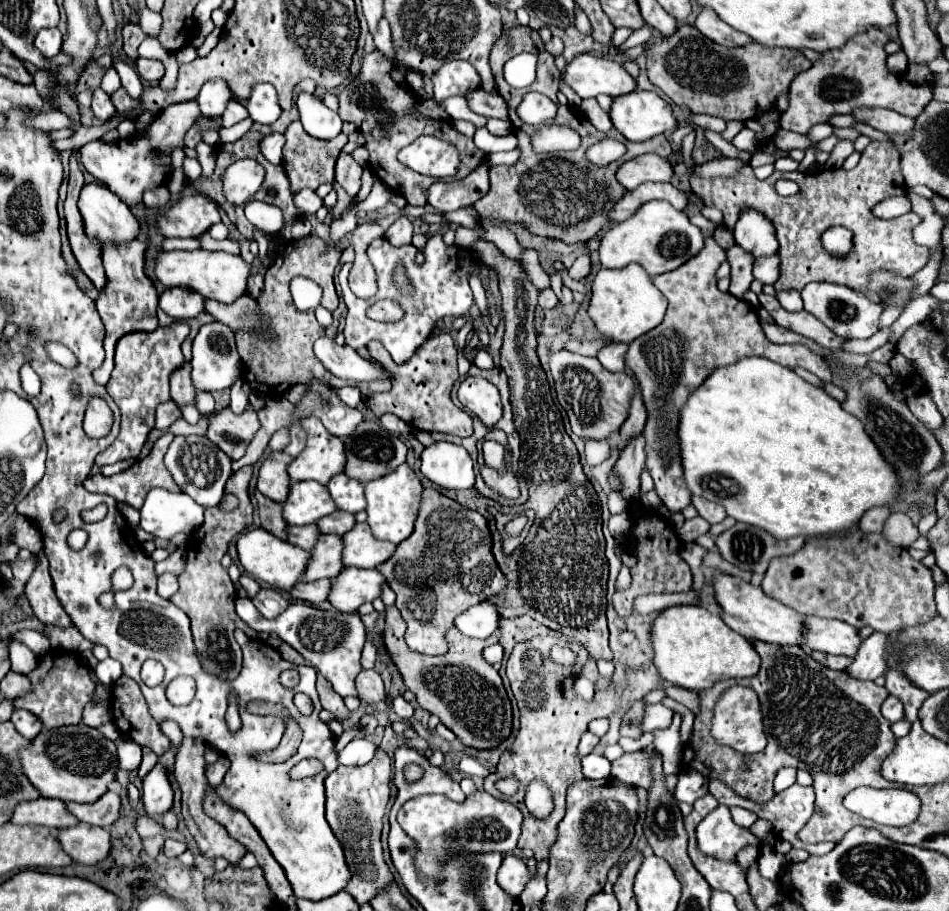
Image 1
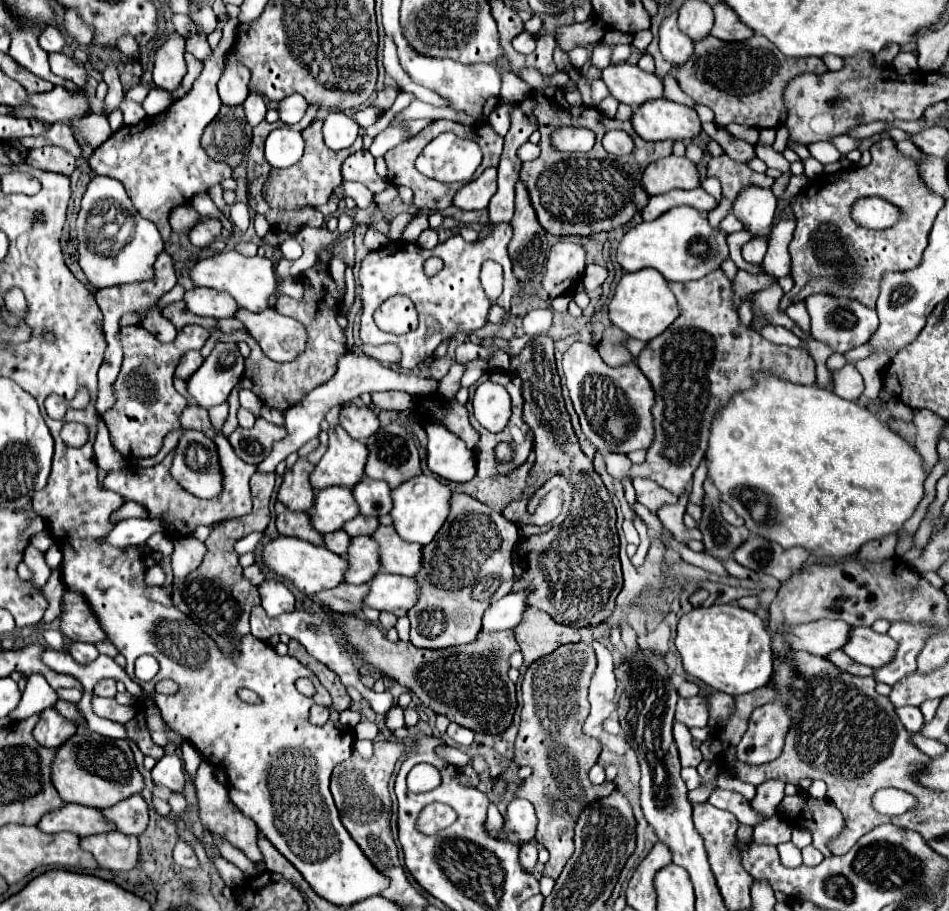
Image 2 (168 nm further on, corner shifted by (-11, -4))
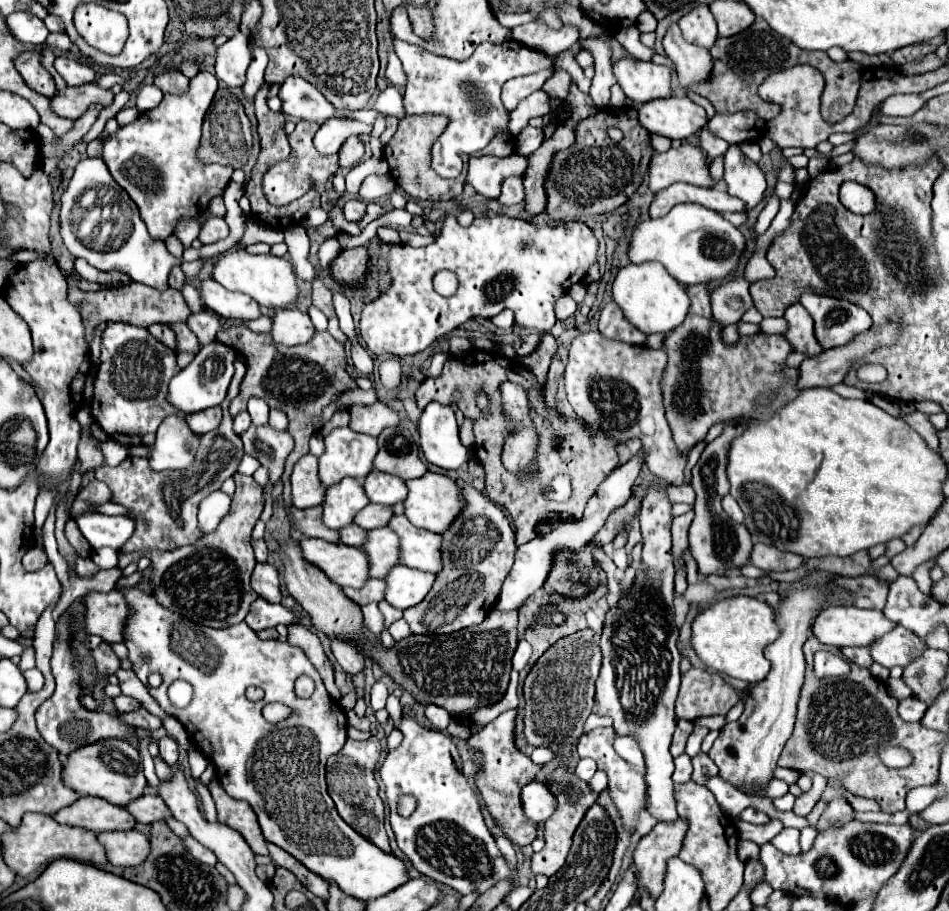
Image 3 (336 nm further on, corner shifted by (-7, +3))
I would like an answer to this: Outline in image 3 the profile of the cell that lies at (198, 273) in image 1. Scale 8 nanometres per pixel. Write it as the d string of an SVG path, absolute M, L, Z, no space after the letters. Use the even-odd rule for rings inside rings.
M232 248L232 250L224 252L224 254L226 256L222 256L214 264L214 272L212 272L212 278L216 282L220 282L224 288L244 292L244 294L252 296L260 306L274 308L274 310L292 306L298 300L298 296L300 296L298 278L294 274L292 264L286 258L278 258L274 254L252 256L246 250L236 250L236 248Z

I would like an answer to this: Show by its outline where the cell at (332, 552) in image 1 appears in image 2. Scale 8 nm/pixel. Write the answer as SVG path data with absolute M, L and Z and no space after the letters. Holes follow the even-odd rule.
M352 537L346 561L346 583L368 583L380 569L376 541L372 537Z

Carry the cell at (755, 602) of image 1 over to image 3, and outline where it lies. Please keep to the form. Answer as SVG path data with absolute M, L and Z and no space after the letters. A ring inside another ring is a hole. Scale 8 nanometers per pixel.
M856 606L824 608L814 624L814 636L828 646L870 646L890 632L896 624L886 620L880 610L862 610Z

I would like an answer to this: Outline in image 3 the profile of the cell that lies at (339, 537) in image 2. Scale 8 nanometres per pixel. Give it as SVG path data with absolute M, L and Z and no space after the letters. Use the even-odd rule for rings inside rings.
M350 524L350 526L340 530L340 540L346 546L362 546L366 542L366 534L368 532L364 528L358 528L356 524Z

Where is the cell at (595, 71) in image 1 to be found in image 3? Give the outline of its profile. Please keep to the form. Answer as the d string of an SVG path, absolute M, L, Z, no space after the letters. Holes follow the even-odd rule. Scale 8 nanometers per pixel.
M622 58L614 64L614 76L624 94L636 104L670 96L672 70L668 66Z

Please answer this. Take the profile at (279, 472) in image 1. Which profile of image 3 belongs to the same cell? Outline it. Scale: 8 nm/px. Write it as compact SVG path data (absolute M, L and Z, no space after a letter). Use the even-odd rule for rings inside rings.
M312 454L302 456L292 470L292 498L296 508L320 506L326 488L318 480L318 458Z

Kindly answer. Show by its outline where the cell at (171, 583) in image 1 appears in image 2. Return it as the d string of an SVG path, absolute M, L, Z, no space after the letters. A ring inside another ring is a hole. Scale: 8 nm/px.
M188 539L188 541L174 545L174 553L172 553L174 581L186 579L200 565L204 551L206 551L204 543L196 541L196 539Z

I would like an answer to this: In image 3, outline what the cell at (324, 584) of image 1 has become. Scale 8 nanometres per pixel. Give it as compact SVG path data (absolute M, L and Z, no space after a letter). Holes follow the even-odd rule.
M368 580L364 588L354 590L354 588L344 588L344 594L354 600L358 606L366 606L370 602L380 602L384 600L384 592L386 592L386 582L384 580Z

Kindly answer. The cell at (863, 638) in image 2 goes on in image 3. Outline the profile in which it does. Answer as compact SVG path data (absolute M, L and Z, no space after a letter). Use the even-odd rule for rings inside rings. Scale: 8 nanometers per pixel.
M896 626L892 632L884 634L880 640L876 640L870 646L872 658L874 662L886 666L886 668L894 668L894 666L906 666L912 660L916 660L918 656L922 656L922 652L928 646L908 628Z

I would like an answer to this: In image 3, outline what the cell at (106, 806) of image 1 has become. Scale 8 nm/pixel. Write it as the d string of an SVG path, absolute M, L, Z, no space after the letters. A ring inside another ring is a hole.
M150 792L144 794L144 796L140 796L132 804L128 804L126 808L130 810L130 814L138 822L144 822L144 824L152 824L152 822L158 822L158 820L172 818L172 812L164 804L164 800L160 796L156 796L156 794L150 794Z

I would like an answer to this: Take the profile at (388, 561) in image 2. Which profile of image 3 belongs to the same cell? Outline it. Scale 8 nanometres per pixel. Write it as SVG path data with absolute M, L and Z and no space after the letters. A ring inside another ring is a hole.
M392 516L388 524L400 536L400 562L410 568L438 574L442 570L442 536L414 528L406 516Z

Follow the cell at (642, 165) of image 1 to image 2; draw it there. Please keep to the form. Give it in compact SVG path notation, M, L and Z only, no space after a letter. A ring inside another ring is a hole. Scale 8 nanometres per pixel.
M670 155L650 163L642 173L642 187L648 195L660 195L670 189L696 189L700 185L696 165L686 157Z

